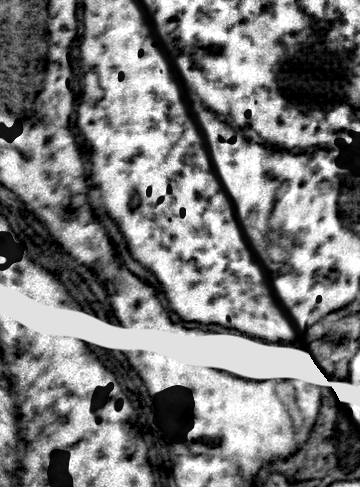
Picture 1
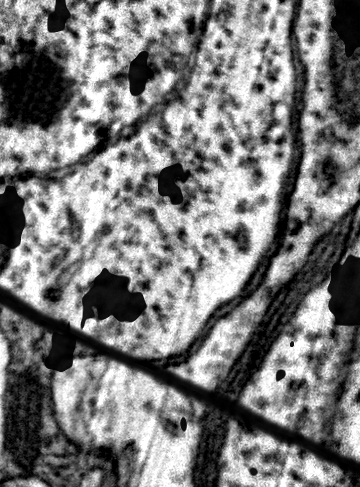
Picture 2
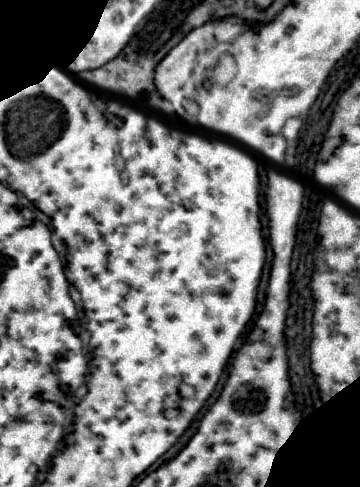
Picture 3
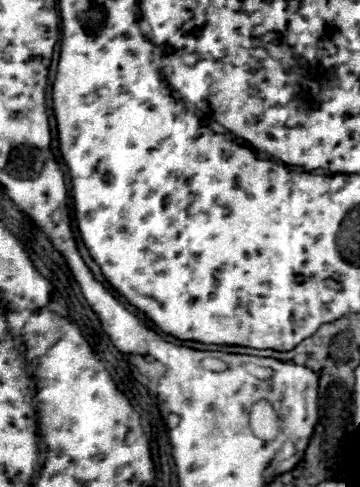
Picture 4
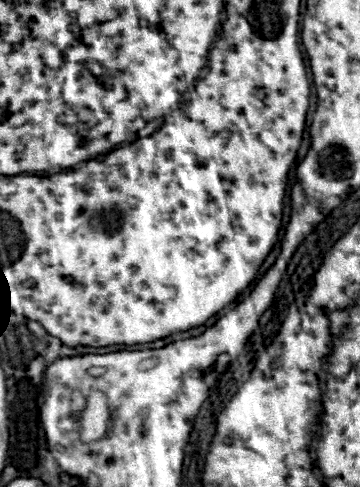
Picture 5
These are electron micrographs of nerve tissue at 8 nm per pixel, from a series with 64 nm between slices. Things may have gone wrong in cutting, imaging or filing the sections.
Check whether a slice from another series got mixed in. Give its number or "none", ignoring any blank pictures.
none

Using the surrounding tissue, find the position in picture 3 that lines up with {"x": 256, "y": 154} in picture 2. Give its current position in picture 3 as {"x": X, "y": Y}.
{"x": 183, "y": 367}

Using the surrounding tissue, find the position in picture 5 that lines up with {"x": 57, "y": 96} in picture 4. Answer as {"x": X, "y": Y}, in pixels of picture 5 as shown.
{"x": 302, "y": 96}

